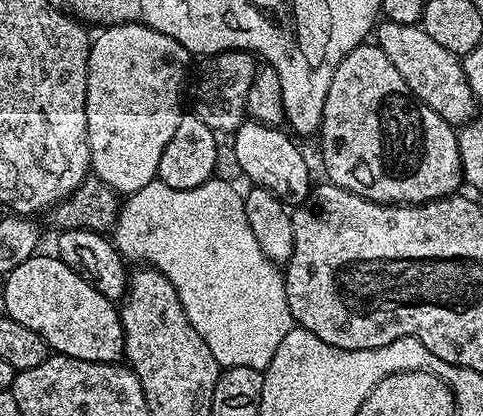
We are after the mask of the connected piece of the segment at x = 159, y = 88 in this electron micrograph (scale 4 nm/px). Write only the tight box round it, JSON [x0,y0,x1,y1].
[85,22,191,196]

